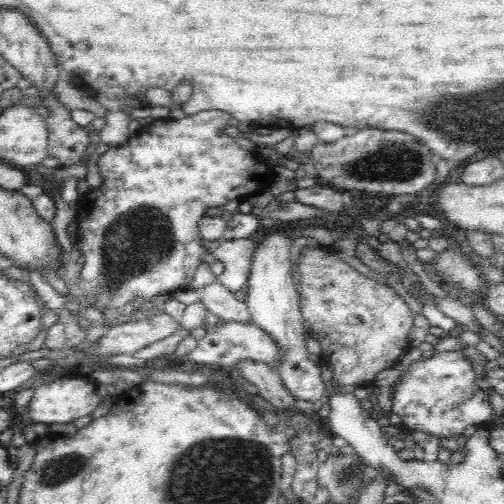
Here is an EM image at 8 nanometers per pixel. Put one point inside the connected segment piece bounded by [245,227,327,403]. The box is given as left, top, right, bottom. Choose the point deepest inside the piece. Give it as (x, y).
(273, 300)

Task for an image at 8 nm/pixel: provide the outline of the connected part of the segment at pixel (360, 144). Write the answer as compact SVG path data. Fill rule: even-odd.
M363 128L352 136L344 135L332 144L318 142L307 154L318 177L333 182L339 191L391 194L414 194L434 180L435 166L430 149L406 132L388 132Z

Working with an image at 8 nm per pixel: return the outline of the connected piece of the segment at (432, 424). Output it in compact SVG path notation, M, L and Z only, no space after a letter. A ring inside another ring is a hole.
M438 351L430 358L410 364L392 390L392 410L401 419L401 428L426 432L439 440L462 435L469 426L491 426L492 407L483 390L477 386L472 364L461 351Z

